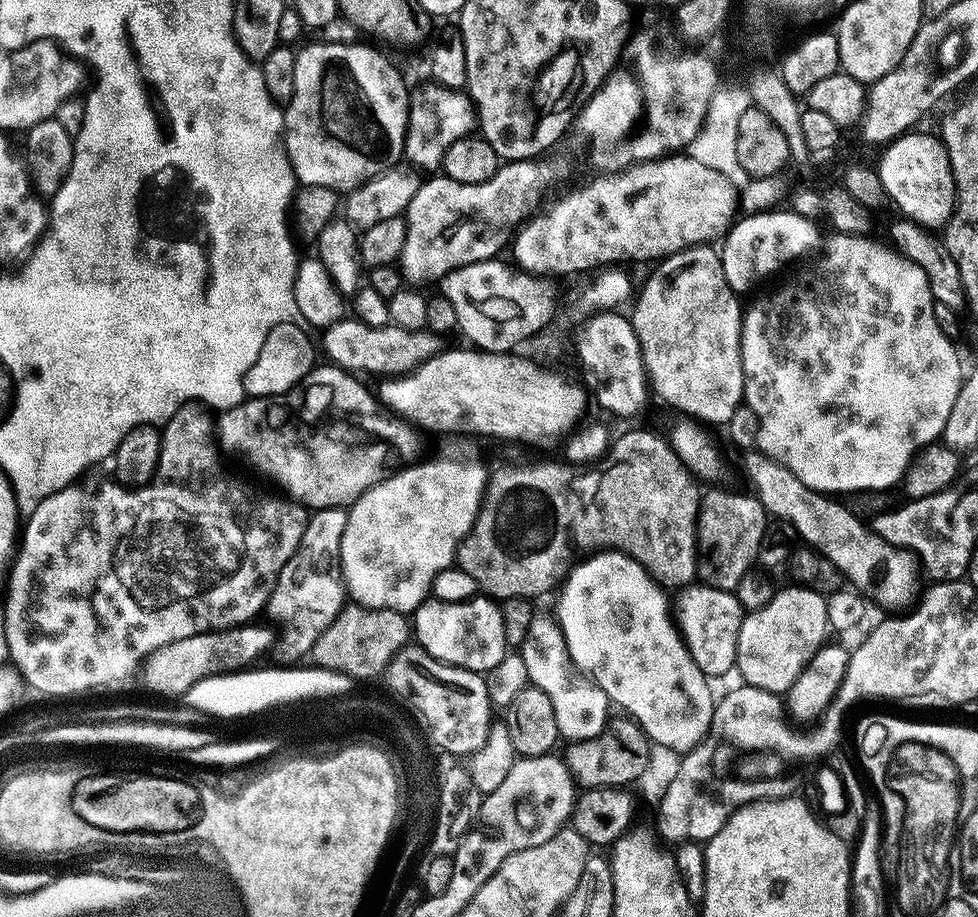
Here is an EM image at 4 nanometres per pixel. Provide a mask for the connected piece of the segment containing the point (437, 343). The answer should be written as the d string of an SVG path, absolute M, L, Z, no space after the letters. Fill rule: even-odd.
M345 318L323 329L324 352L335 367L353 374L373 372L379 378L395 378L412 372L419 364L425 364L431 356L442 351L441 337L427 330L411 332L401 328L375 328L357 318Z

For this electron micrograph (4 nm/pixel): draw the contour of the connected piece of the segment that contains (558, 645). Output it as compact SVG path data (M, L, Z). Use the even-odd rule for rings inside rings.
M544 618L537 619L536 623L530 626L529 641L522 649L529 685L542 690L542 694L550 697L550 703L554 706L554 719L557 720L558 730L565 741L594 739L602 735L608 726L608 695L591 680L578 675L572 666L571 658L568 657L564 635L560 633L559 627L551 627L548 628Z

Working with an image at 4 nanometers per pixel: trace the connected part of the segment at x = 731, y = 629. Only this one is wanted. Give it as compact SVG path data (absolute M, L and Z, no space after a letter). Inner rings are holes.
M693 582L679 589L677 596L680 597L674 600L674 619L688 645L688 652L709 678L726 674L726 670L736 666L738 630L746 615L746 608L740 605L736 595L735 591L727 592L703 582Z

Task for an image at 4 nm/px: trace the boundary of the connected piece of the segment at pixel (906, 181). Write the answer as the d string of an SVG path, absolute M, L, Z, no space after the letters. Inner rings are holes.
M912 130L907 134L893 140L883 149L884 157L878 163L878 171L882 178L882 186L886 190L888 200L896 203L901 208L903 215L915 224L921 224L929 230L943 229L952 216L952 210L956 205L956 183L952 177L952 167L948 161L948 151L944 149L944 141L939 135L927 136L921 130Z

